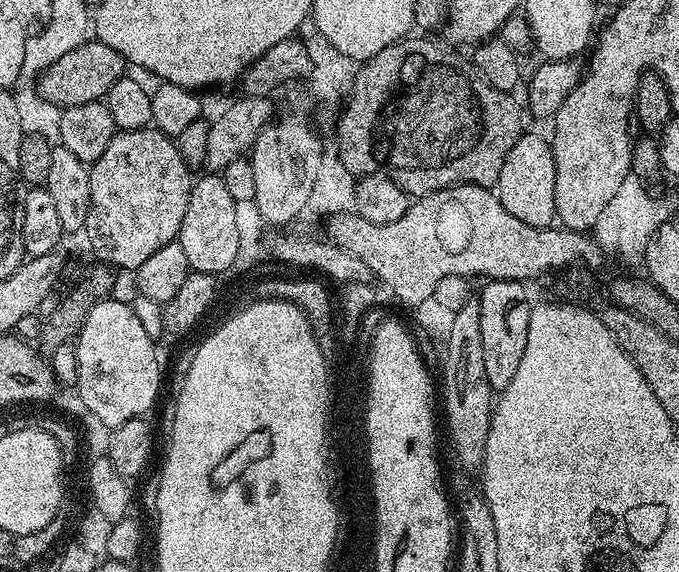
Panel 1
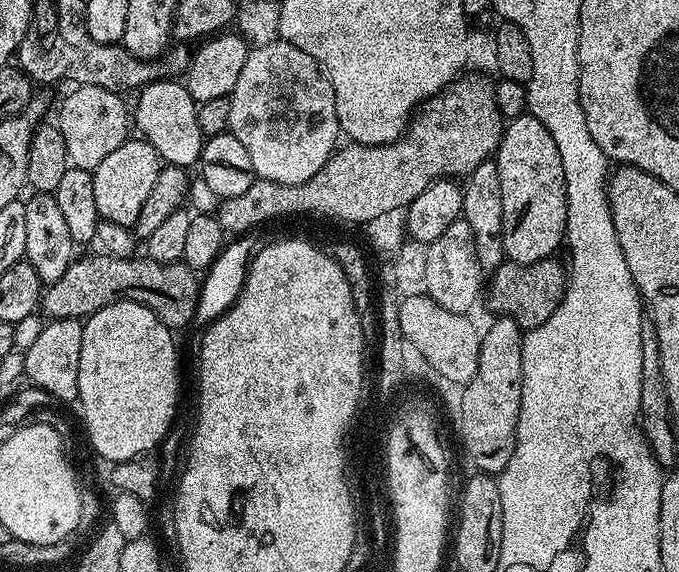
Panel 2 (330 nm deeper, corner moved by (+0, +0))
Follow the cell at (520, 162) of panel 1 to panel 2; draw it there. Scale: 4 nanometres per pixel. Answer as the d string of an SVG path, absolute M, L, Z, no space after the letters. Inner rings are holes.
M531 114L507 121L504 133L496 147L494 157L498 166L498 178L502 178L502 218L504 219L504 254L511 263L529 264L557 255L556 247L563 245L568 230L568 195L564 185L562 158L558 158L558 146L550 138L550 130Z

